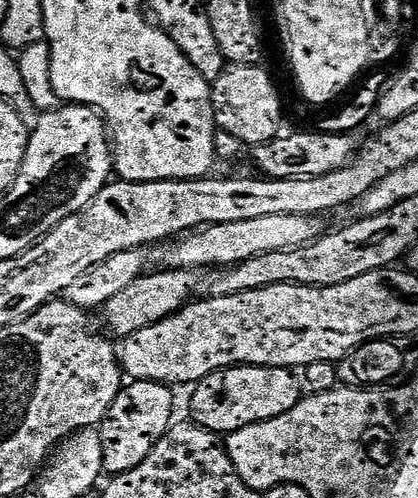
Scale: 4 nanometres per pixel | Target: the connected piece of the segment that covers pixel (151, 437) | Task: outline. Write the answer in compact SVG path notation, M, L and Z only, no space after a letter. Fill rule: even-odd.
M130 380L112 402L108 414L102 419L102 467L107 473L127 472L144 458L156 446L156 442L170 429L174 416L174 396L165 384L151 380ZM174 416L174 417L173 417Z

